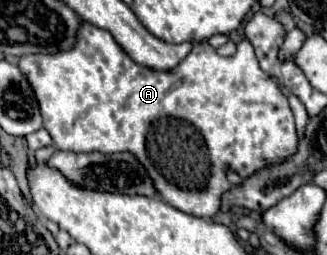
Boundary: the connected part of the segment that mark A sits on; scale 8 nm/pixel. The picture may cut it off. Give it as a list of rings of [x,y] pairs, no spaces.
[[[83,21],[79,41],[71,53],[21,57],[19,69],[27,73],[27,79],[35,89],[43,127],[49,131],[59,151],[129,151],[145,167],[161,199],[195,217],[213,219],[219,213],[223,195],[231,191],[231,183],[227,181],[229,169],[247,179],[265,167],[291,159],[297,153],[299,139],[293,131],[295,119],[287,95],[267,73],[263,73],[253,45],[247,39],[237,45],[237,53],[231,57],[217,55],[209,43],[193,43],[191,53],[177,69],[161,73],[137,65],[121,51],[111,33]]]

